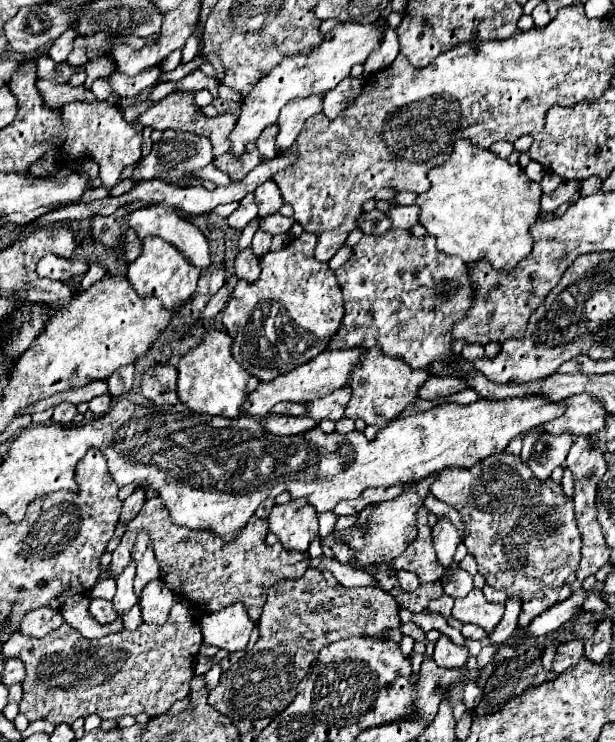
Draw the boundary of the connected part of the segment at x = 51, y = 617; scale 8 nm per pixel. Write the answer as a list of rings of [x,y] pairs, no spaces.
[[[48,607],[36,609],[36,611],[30,611],[28,615],[24,615],[24,619],[20,623],[20,633],[40,639],[40,637],[48,635],[50,631],[58,629],[62,623],[64,623],[64,619],[62,619],[60,611],[52,611]]]

